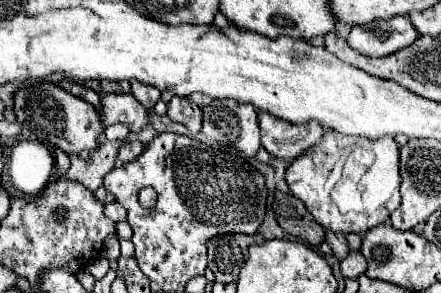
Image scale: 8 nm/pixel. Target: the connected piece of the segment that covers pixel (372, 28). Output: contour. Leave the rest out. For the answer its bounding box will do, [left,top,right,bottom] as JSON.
[348,16,418,56]

